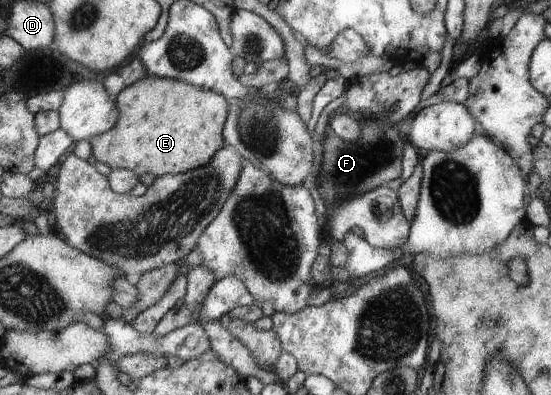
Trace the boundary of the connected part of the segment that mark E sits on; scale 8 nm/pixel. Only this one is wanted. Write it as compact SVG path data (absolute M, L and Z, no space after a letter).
M145 76L123 89L117 95L115 103L120 113L116 126L90 140L93 157L107 164L112 170L129 169L138 177L149 173L155 178L166 174L184 173L211 163L217 151L223 147L221 131L227 117L227 99L217 92L195 87L180 80Z

